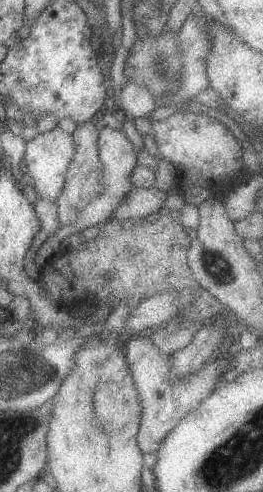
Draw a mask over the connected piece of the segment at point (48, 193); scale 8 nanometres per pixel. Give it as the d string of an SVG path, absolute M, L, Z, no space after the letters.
M57 125L49 131L37 132L34 137L27 139L23 154L23 159L26 162L26 171L24 172L27 181L34 185L33 189L38 198L55 201L65 187L65 173L75 149L73 135L64 132Z

